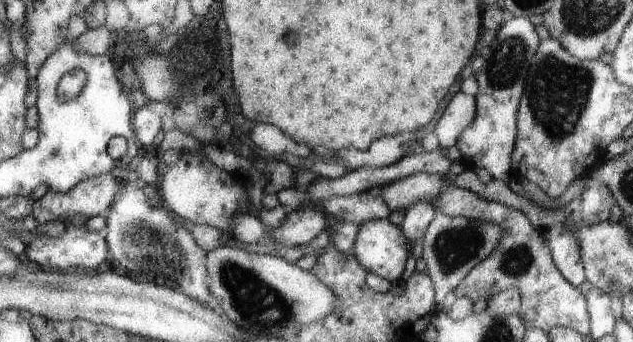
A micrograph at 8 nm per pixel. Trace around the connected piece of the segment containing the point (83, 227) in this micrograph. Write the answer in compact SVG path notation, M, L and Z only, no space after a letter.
M83 223L79 226L68 224L64 235L58 239L47 234L37 235L31 240L30 245L26 246L24 254L30 261L38 263L42 269L73 267L78 270L100 267L108 259L108 251L109 245L104 233L94 231L87 226L87 223Z

